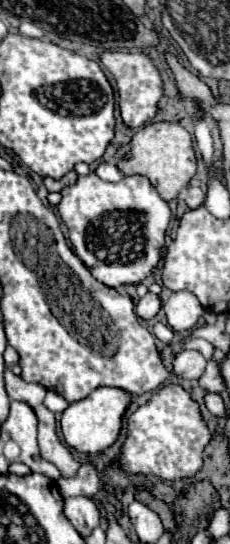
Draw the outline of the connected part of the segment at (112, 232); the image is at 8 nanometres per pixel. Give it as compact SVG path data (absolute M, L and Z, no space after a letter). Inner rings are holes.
M91 172L89 176L79 176L79 180L73 186L63 188L61 196L63 198L57 210L69 228L71 250L77 258L83 260L83 264L101 284L109 288L139 284L145 276L149 276L155 270L163 252L165 230L171 220L171 210L169 204L157 194L157 190L145 176L125 176L121 182L111 184L103 182L95 172Z

